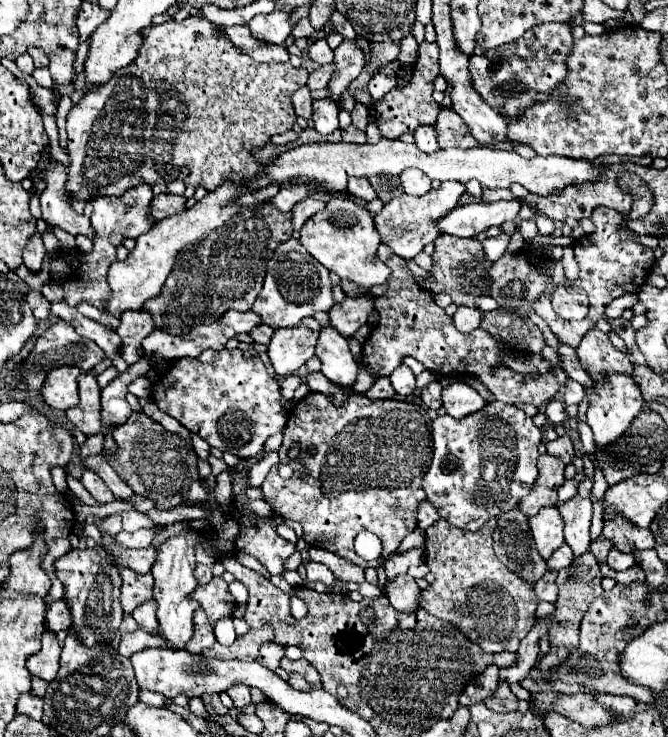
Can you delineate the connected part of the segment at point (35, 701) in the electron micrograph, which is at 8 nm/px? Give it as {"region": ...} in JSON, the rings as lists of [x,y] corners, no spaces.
{"region":[[[32,692],[20,696],[20,700],[18,700],[18,704],[16,704],[16,712],[28,714],[30,718],[40,720],[42,714],[44,714],[44,710],[42,710],[42,698],[40,698],[40,696],[36,698]]]}

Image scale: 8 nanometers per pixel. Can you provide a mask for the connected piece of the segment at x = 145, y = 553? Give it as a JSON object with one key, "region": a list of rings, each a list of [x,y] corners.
{"region":[[[102,530],[102,542],[104,542],[104,546],[110,550],[110,554],[114,556],[114,560],[116,560],[116,564],[118,564],[118,566],[134,568],[134,570],[136,570],[136,572],[140,572],[140,574],[150,572],[152,562],[154,562],[154,556],[156,556],[156,550],[154,550],[154,548],[122,552],[122,548],[118,548],[116,538],[114,538],[112,534],[104,532],[104,530]]]}

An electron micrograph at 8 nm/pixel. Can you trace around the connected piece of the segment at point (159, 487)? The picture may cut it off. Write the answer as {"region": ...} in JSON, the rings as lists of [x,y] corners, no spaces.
{"region":[[[132,412],[130,420],[114,428],[112,436],[118,452],[114,460],[110,460],[110,466],[130,484],[134,494],[154,500],[156,510],[172,510],[186,502],[204,504],[208,500],[206,484],[198,474],[198,456],[182,436],[164,430],[162,424],[142,412]]]}

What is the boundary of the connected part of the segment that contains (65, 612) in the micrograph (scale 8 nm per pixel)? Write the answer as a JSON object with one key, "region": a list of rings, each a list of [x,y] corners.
{"region":[[[56,600],[46,614],[46,628],[52,632],[70,630],[70,606],[64,600]]]}

